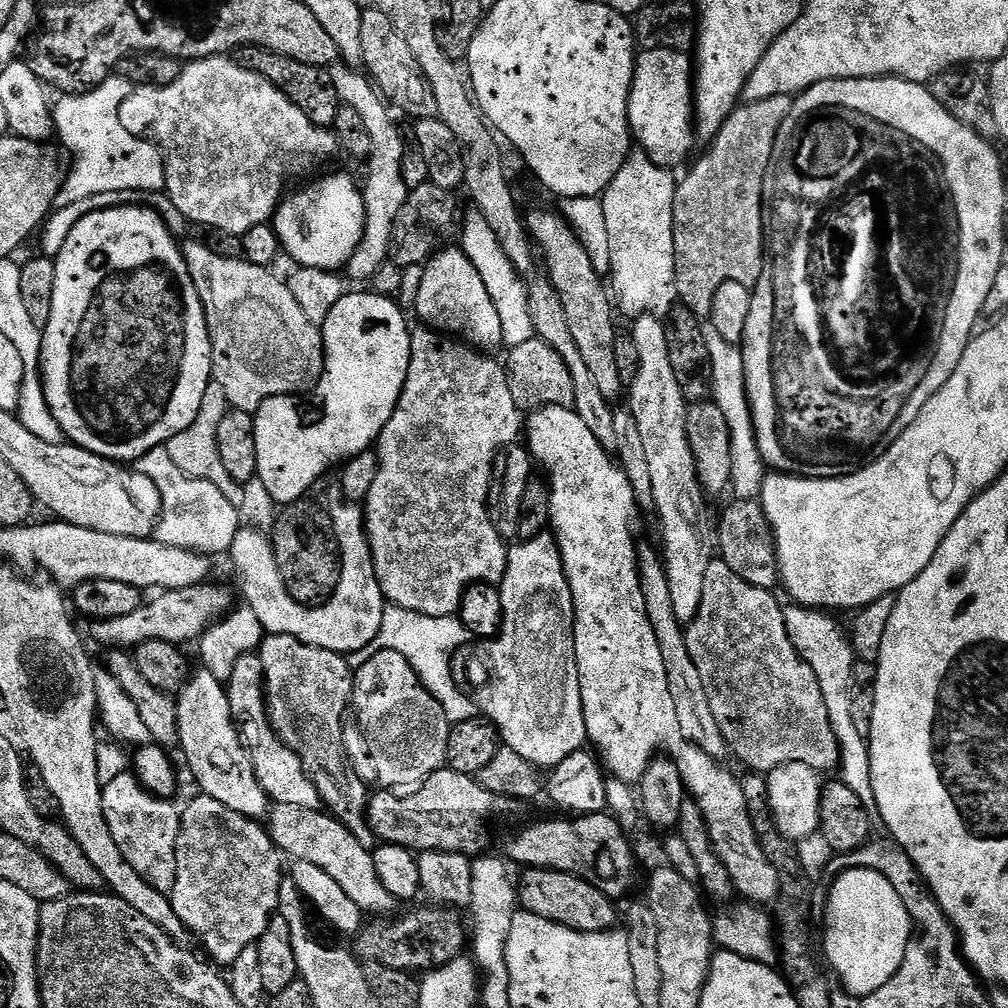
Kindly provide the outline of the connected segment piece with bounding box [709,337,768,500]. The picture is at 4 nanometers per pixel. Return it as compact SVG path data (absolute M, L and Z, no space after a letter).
M715 337L709 345L711 350L712 402L725 415L730 427L731 482L730 490L735 499L757 500L768 475L768 467L758 450L752 412L749 410L748 391L745 389L745 360L743 351L734 344Z

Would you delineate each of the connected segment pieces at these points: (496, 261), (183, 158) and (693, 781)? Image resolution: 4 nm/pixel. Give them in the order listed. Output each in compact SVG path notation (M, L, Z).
M480 211L470 212L469 216L467 213L462 220L462 247L470 262L474 262L478 274L482 274L482 282L486 282L486 290L498 310L498 318L502 318L504 344L509 349L514 349L536 336L534 318L528 305L528 286L504 253L504 247L498 242L494 230L490 230L490 222L486 222Z
M227 55L206 56L185 63L178 82L170 82L170 86L162 86L161 88L158 86L133 87L129 97L122 102L121 120L130 134L148 140L160 149L161 155L164 156L166 193L187 220L196 226L201 224L202 227L212 232L226 230L226 232L240 237L244 237L248 231L253 230L256 226L269 223L275 217L276 210L280 207L280 201L289 191L288 183L291 180L300 180L303 176L309 175L308 177L311 177L313 174L319 173L321 171L319 168L335 152L338 152L335 135L329 129L320 128L314 122L310 122L310 118L306 118L306 114L302 114L302 110L298 110L298 106L294 106L294 102L290 102L290 98L286 98L286 94L282 94L282 90L278 86L274 86L262 74L258 74L254 70L246 70L241 64L237 64L235 59L229 58Z
M546 404L529 416L532 417L526 420L526 447L533 461L548 471L546 483L552 493L550 528L560 547L566 578L570 582L570 594L574 598L574 646L582 686L582 710L586 714L586 730L591 747L613 777L631 786L639 785L642 774L646 774L653 760L657 759L659 752L656 751L665 748L668 751L665 753L678 766L678 774L682 774L687 795L706 818L712 845L716 847L718 858L722 858L726 870L730 870L733 889L739 895L741 892L744 895L741 897L753 905L771 905L780 895L780 875L778 870L774 870L770 858L766 858L758 842L758 834L754 834L739 779L720 768L719 759L707 756L697 744L691 744L678 726L670 682L666 682L662 650L658 650L658 638L654 638L654 626L650 624L646 598L642 596L636 561L638 540L632 537L632 515L638 512L638 505L630 478L614 459L613 453L606 451L598 438L590 434L590 426L586 426L586 422L582 422L572 408Z

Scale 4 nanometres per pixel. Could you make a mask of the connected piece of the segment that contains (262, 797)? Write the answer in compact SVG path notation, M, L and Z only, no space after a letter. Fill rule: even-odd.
M203 670L193 671L189 675L187 684L180 689L175 697L176 717L178 718L178 752L184 755L184 760L188 763L188 768L192 771L192 776L196 779L196 784L201 793L218 802L222 806L230 806L238 814L257 822L263 821L269 815L270 801L262 786L258 782L258 774L254 770L252 756L248 753L248 746L244 743L239 728L232 718L230 710L230 698L227 687L214 674Z

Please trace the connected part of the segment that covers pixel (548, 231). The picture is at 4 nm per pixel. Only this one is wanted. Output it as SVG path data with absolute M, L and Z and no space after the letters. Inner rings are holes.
M536 208L529 215L527 213L526 227L529 237L538 245L539 251L540 248L544 251L544 260L548 263L546 275L552 281L558 298L562 298L562 310L566 310L566 322L570 325L574 346L578 346L578 354L582 354L582 359L586 361L586 367L594 377L598 390L602 390L609 402L616 402L623 392L625 395L626 381L620 377L618 362L614 362L618 329L612 321L614 304L605 281L594 270L594 262L590 262L586 246L559 211Z

